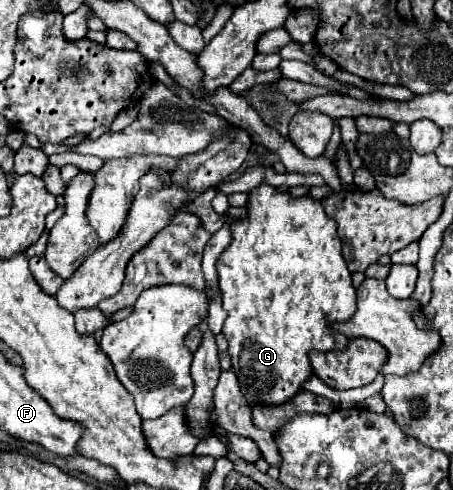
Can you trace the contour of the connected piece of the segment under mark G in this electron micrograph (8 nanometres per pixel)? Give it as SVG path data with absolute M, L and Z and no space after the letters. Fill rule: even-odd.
M262 183L248 193L248 215L230 225L234 241L218 259L218 287L222 293L222 307L228 317L222 333L228 339L228 353L232 355L232 369L238 375L242 393L248 403L280 405L302 391L302 383L312 375L308 351L336 351L344 349L348 337L334 331L334 321L346 321L356 311L356 289L350 271L342 257L342 243L336 235L336 223L326 215L320 201L302 195L292 197L280 189Z

